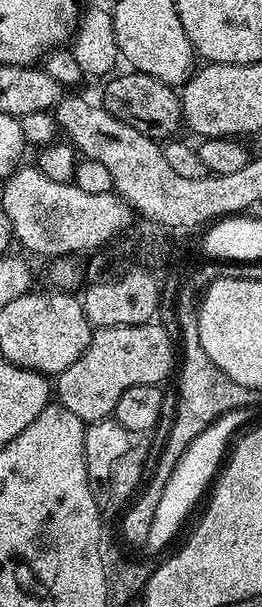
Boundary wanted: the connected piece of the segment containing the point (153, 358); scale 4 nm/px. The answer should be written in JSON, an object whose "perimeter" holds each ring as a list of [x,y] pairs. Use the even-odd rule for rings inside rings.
{"perimeter":[[[155,321],[147,322],[141,326],[115,326],[114,328],[99,328],[93,333],[90,344],[66,372],[55,375],[54,398],[59,405],[70,408],[74,416],[78,416],[86,424],[97,422],[103,418],[113,417],[118,400],[126,388],[135,388],[138,384],[160,386],[168,377],[173,377],[174,362],[172,366],[172,338],[156,326]]]}

